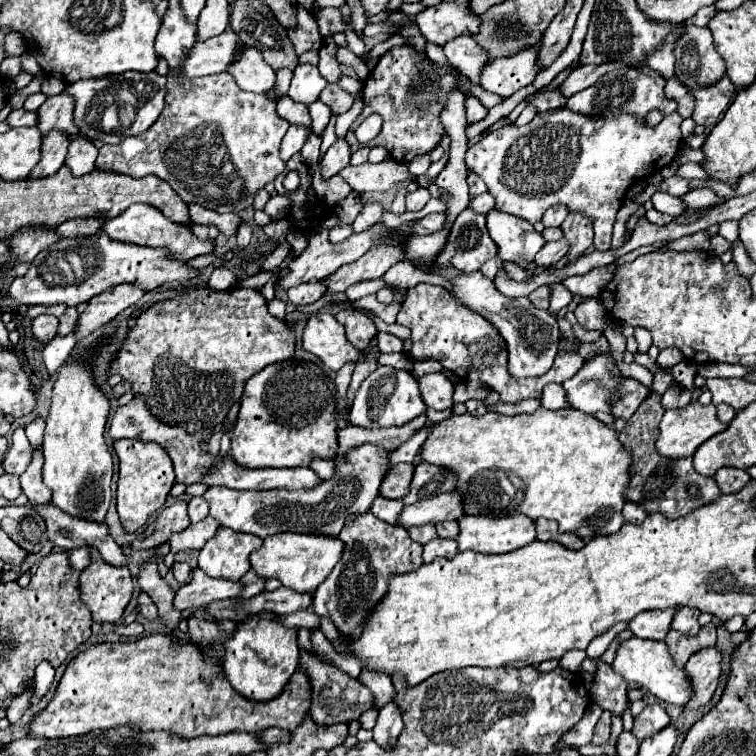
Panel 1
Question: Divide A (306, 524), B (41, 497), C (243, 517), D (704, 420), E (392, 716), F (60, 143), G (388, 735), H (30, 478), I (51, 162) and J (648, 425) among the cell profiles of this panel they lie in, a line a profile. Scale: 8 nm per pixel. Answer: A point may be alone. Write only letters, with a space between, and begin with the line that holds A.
A C
B H
D
E G
F I
J

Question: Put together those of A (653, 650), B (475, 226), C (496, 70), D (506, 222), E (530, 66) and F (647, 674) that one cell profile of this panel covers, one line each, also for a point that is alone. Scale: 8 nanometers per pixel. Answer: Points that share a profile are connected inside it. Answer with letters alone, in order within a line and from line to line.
A F
B
C E
D

